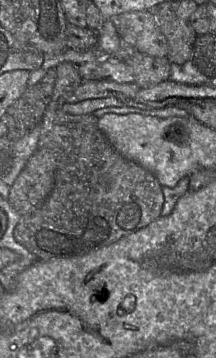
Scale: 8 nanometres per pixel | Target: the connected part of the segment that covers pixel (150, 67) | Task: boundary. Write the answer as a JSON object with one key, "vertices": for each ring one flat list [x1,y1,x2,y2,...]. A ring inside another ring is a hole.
{"vertices":[[135,51,125,63,131,68,134,83,147,88,170,80,170,61,167,57,152,57]]}

